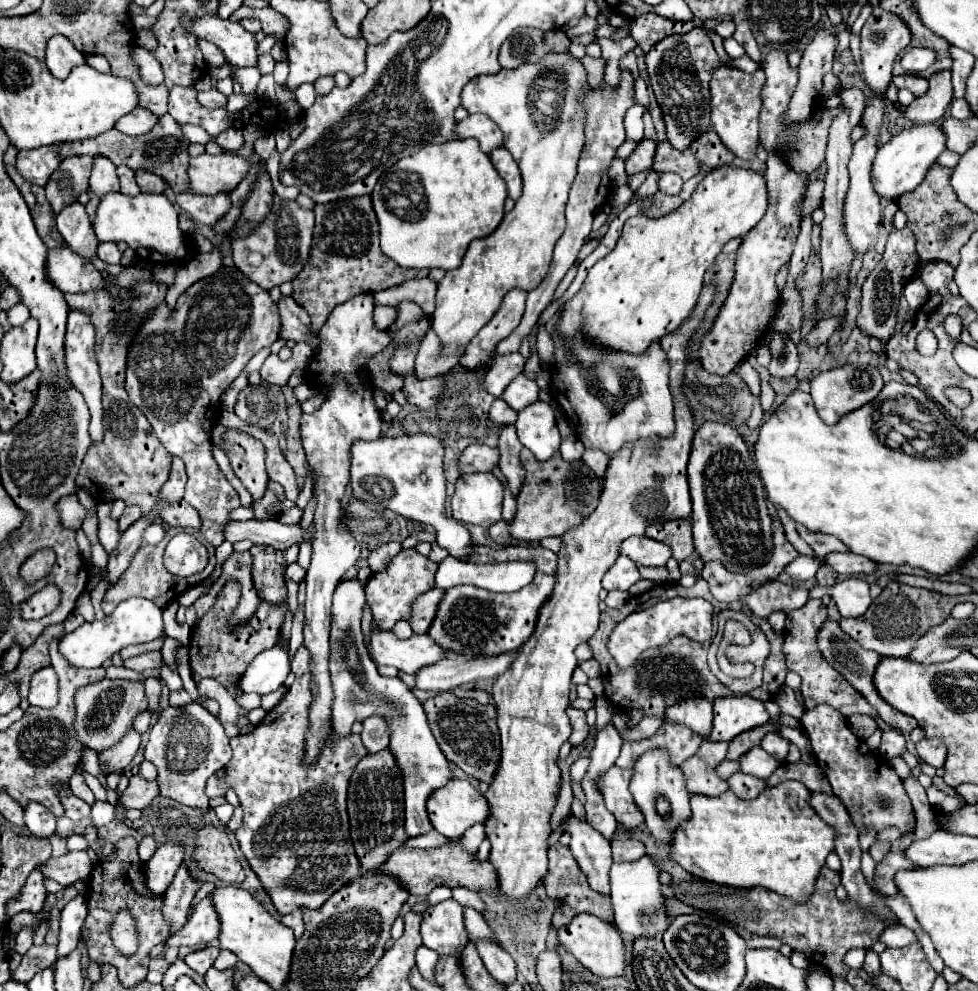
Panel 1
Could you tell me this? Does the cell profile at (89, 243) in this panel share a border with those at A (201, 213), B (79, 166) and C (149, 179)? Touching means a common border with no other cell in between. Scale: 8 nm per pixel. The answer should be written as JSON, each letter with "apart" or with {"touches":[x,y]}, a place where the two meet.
{"A":"apart","B":{"touches":[65,206]},"C":"apart"}

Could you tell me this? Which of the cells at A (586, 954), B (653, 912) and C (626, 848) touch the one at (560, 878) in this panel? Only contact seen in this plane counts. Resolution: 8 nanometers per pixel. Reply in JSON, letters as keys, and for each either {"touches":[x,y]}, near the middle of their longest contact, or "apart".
{"A":{"touches":[590,914]},"B":{"touches":[612,908]},"C":"apart"}

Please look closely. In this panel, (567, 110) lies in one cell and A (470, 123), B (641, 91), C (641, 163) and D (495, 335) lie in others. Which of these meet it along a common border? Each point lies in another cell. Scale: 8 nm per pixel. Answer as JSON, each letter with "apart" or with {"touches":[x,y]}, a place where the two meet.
{"A":{"touches":[494,122]},"B":"apart","C":"apart","D":{"touches":[491,317]}}

